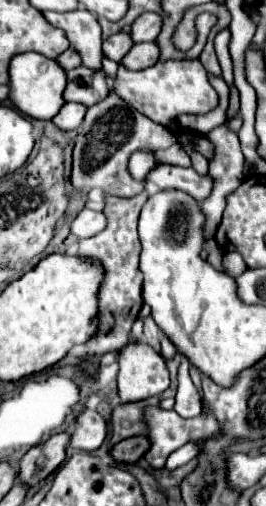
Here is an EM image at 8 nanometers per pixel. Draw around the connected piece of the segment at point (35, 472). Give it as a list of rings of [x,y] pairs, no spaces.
[[[61,432],[51,436],[47,442],[33,446],[19,462],[19,478],[27,486],[35,486],[39,480],[47,478],[65,460],[65,448],[69,444],[71,432]]]

